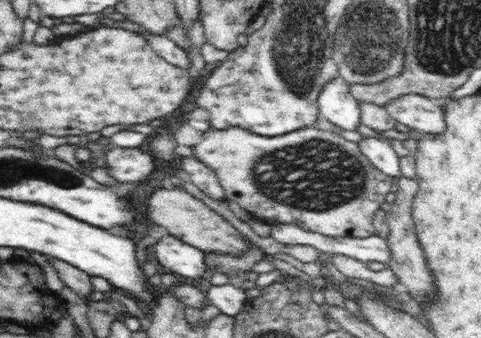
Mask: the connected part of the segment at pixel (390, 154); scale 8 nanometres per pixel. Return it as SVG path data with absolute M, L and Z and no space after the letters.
M365 136L358 146L375 168L381 170L388 177L401 177L400 157L397 156L387 140Z

